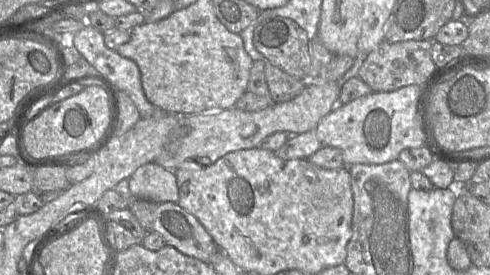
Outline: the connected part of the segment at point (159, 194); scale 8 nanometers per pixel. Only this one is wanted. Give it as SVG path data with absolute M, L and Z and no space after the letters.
M155 162L140 166L129 178L128 185L135 198L178 203L179 191L175 171L169 171Z

